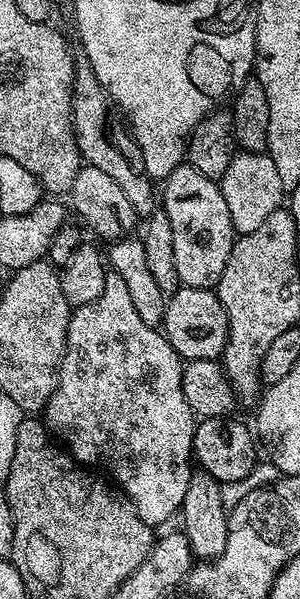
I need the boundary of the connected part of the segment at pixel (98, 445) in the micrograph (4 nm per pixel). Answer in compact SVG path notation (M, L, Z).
M116 273L106 274L103 293L99 293L99 297L95 297L95 301L76 308L69 316L65 356L61 358L61 365L57 368L57 388L51 393L49 403L44 410L49 412L49 419L53 427L57 428L57 431L61 431L65 437L63 445L71 456L73 456L73 459L82 466L91 469L98 469L97 467L105 469L115 479L113 481L124 493L125 497L132 501L133 507L145 524L152 527L159 527L159 525L167 522L181 506L181 519L185 522L183 524L183 530L191 545L194 556L201 561L215 561L221 556L223 549L227 545L229 511L223 501L223 493L221 492L222 484L218 483L215 477L211 477L206 471L197 469L194 470L193 480L191 480L191 469L193 470L193 439L177 437L177 435L183 435L183 431L177 433L177 427L171 427L171 411L169 411L169 405L167 405L169 403L169 377L171 377L172 365L180 361L180 355L176 353L165 335L156 328L144 325L143 321L140 320L139 313L136 312L135 305L131 300L131 292L127 290L127 281L123 281L123 277Z

